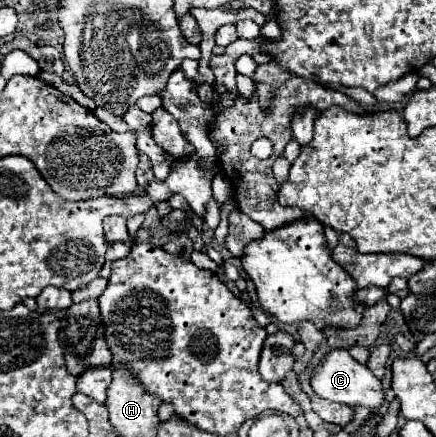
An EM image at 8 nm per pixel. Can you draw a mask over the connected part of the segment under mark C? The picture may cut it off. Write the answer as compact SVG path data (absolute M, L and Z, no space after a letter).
M346 349L328 351L326 357L312 369L310 385L322 399L344 403L344 405L350 405L350 407L362 405L362 407L368 407L368 409L378 409L384 403L380 379L374 377L372 371L366 365L352 359L352 355Z

